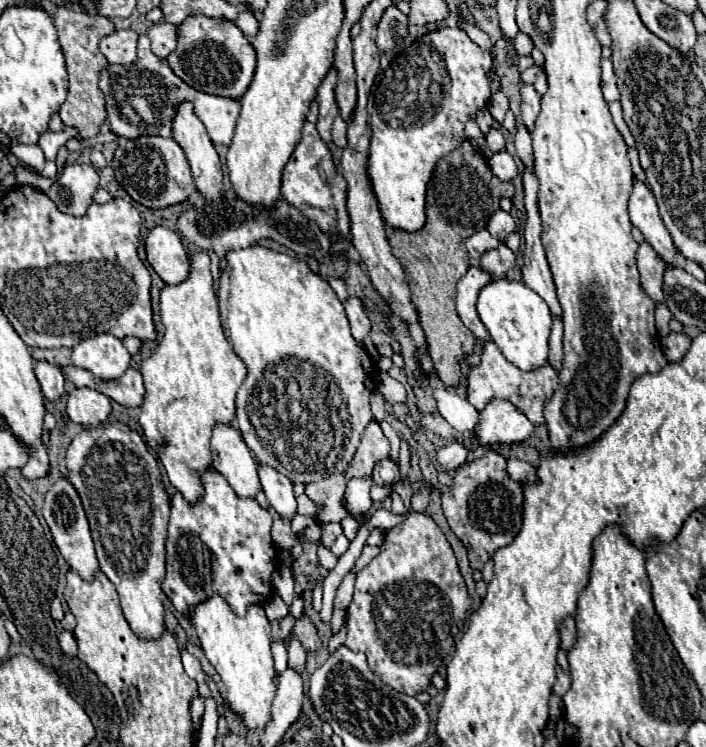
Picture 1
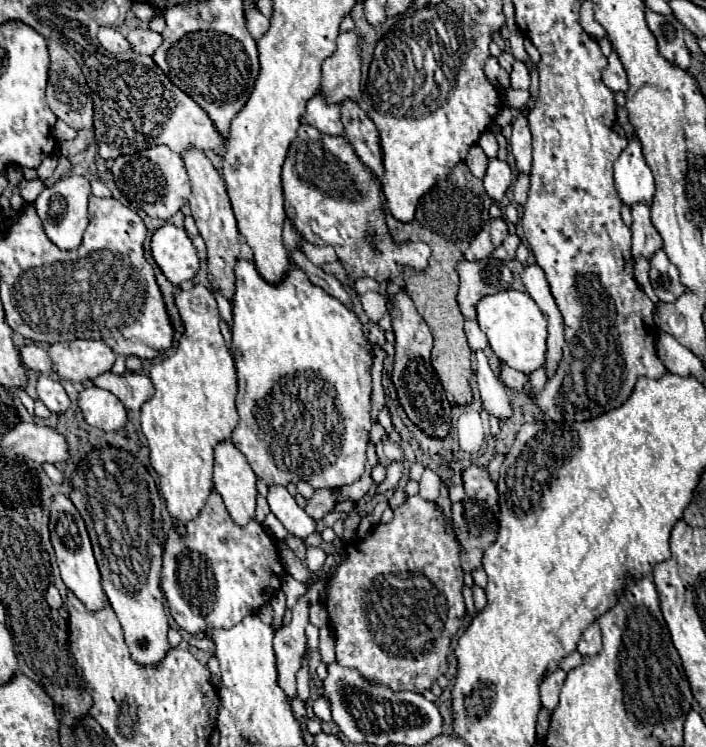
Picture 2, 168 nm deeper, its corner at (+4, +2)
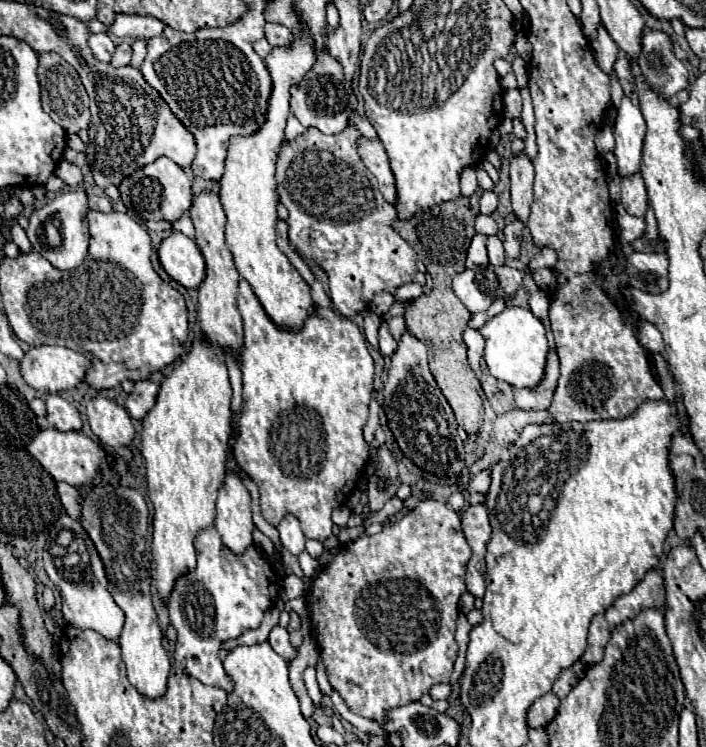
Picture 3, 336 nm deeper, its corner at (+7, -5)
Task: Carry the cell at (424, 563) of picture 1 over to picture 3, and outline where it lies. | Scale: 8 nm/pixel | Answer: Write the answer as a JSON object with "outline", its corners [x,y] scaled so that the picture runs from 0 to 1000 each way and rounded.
{"outline":[[[601,669],[578,691],[564,693],[558,701],[547,701],[541,707],[541,712],[527,715],[527,718],[513,718],[510,723],[484,731],[482,739],[473,744],[473,750],[450,766],[450,771],[442,782],[442,793],[439,793],[439,822],[445,825],[442,851],[450,859],[453,878],[465,894],[465,910],[467,910],[470,921],[487,934],[487,940],[493,942],[493,948],[499,953],[538,967],[544,961],[547,950],[561,948],[561,945],[572,945],[584,937],[595,937],[601,929],[609,926],[609,921],[615,916],[637,913],[637,905],[643,897],[643,884],[649,878],[649,862],[643,857],[646,827],[649,827],[649,803],[660,793],[657,766],[660,766],[660,752],[666,750],[666,742],[669,742],[666,731],[663,731],[663,726],[654,715],[654,707],[652,707],[652,691],[643,683],[637,683],[629,672]]]}

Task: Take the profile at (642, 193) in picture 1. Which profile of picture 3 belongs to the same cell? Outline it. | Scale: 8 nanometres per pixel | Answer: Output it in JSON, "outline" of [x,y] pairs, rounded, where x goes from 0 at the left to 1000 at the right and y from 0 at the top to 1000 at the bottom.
{"outline":[[[887,129],[875,142],[875,158],[870,166],[870,185],[873,185],[873,214],[875,214],[875,233],[892,236],[907,230],[907,212],[909,212],[909,190],[915,182],[915,163],[907,153],[907,145],[898,142]]]}

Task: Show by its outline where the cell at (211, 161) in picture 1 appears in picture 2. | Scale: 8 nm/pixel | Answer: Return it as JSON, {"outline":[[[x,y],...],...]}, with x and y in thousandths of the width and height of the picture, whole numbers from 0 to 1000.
{"outline":[[[273,197],[259,205],[259,216],[265,221],[265,234],[271,240],[271,264],[268,264],[271,288],[279,299],[282,315],[288,317],[288,323],[293,328],[293,371],[296,371],[299,387],[313,390],[316,398],[330,403],[330,395],[333,395],[330,357],[341,347],[341,339],[339,339],[341,323],[339,323],[336,299],[333,299],[333,290],[327,282],[327,272],[324,272],[324,264],[319,256],[319,242],[305,229],[299,216],[290,210],[290,205],[285,205]]]}

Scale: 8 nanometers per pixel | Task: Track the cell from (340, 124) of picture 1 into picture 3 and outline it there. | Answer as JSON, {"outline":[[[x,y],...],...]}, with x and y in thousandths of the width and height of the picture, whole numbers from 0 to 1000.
{"outline":[[[456,67],[445,91],[431,102],[425,118],[414,118],[414,150],[431,171],[450,171],[456,179],[479,179],[493,169],[496,153],[504,147],[504,129],[496,110],[484,102],[484,88]]]}

